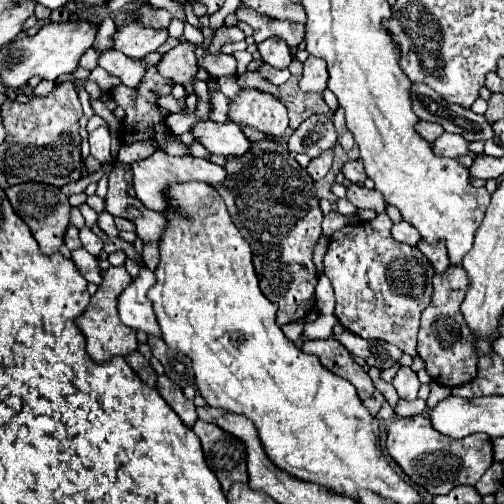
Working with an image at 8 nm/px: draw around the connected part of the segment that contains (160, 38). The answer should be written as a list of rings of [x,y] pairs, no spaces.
[[[131,22],[129,26],[123,26],[121,30],[115,32],[115,46],[129,58],[145,58],[147,54],[155,52],[159,46],[163,46],[169,38],[167,28],[153,28],[153,26],[143,26],[139,22]]]

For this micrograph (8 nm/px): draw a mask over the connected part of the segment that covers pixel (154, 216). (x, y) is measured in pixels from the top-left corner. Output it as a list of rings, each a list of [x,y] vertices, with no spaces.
[[[143,208],[143,216],[141,218],[129,218],[135,228],[137,228],[137,236],[143,242],[159,242],[163,236],[163,230],[167,228],[167,218],[159,212],[147,210]]]

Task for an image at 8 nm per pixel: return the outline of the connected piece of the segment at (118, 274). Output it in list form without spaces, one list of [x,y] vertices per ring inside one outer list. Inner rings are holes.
[[[123,266],[119,268],[109,268],[103,272],[103,284],[99,286],[97,294],[91,298],[91,304],[87,306],[87,310],[75,320],[75,324],[79,326],[79,330],[83,332],[85,340],[87,340],[87,352],[89,356],[97,362],[97,364],[105,364],[109,362],[113,356],[127,356],[131,352],[137,350],[137,336],[135,330],[127,328],[121,324],[119,316],[117,316],[117,300],[121,296],[121,292],[131,284],[131,276],[127,274],[127,270]]]

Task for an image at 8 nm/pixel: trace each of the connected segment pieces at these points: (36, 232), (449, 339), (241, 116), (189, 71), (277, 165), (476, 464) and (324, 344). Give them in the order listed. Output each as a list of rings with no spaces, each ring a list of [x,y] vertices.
[[[25,182],[17,186],[9,186],[5,190],[13,210],[21,216],[21,220],[31,228],[35,240],[39,242],[39,248],[43,254],[51,256],[63,246],[63,236],[69,226],[69,216],[71,216],[71,204],[69,198],[61,192],[61,188],[51,186],[51,184],[41,184],[41,182]]]
[[[449,266],[447,272],[433,276],[433,288],[431,304],[421,314],[417,354],[423,358],[425,368],[435,382],[453,388],[471,382],[477,374],[477,356],[471,352],[471,334],[459,312],[459,304],[467,290],[467,274],[461,266]]]
[[[241,88],[239,94],[229,100],[227,118],[239,126],[257,128],[271,138],[283,136],[289,126],[285,104],[273,94],[255,88]]]
[[[181,42],[173,50],[169,50],[157,66],[159,66],[159,74],[163,72],[165,78],[175,80],[177,84],[193,84],[195,92],[207,90],[207,82],[197,80],[199,66],[195,58],[195,44],[191,42]]]
[[[261,140],[251,142],[251,152],[241,158],[227,158],[227,184],[217,188],[225,200],[225,206],[231,214],[241,236],[249,242],[253,250],[253,264],[259,278],[261,292],[279,306],[277,310],[277,324],[289,324],[303,320],[307,310],[313,304],[313,292],[317,286],[317,268],[313,264],[313,250],[321,238],[321,222],[323,212],[319,208],[319,200],[315,196],[315,182],[305,168],[297,164],[293,154],[275,140]]]
[[[427,416],[395,418],[387,430],[387,452],[407,472],[407,476],[431,494],[447,494],[457,484],[475,486],[485,470],[493,464],[493,444],[485,434],[449,438],[437,432]]]
[[[335,338],[307,340],[301,346],[301,350],[307,352],[307,354],[315,354],[327,370],[331,370],[333,374],[349,380],[357,388],[357,394],[359,394],[361,400],[369,398],[373,394],[375,386],[373,386],[371,378],[367,376],[367,372],[363,370],[363,366],[359,366],[351,358],[351,352],[341,342],[337,342]]]

